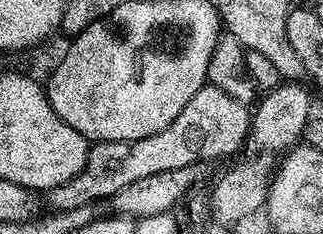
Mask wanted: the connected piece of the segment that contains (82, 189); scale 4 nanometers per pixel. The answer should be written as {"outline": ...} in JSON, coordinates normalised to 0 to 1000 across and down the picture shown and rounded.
{"outline":[[[638,359],[616,376],[616,393],[604,393],[604,410],[591,410],[579,462],[567,462],[567,479],[554,479],[554,496],[517,530],[517,547],[402,607],[356,598],[285,611],[276,679],[263,688],[257,722],[207,786],[183,786],[149,812],[146,846],[176,906],[279,880],[288,863],[316,863],[322,846],[381,821],[381,803],[393,803],[393,786],[418,786],[418,769],[455,769],[455,752],[480,752],[492,735],[610,709],[656,675],[743,662],[774,590],[774,457],[728,427],[728,410],[703,410],[690,376]]]}

